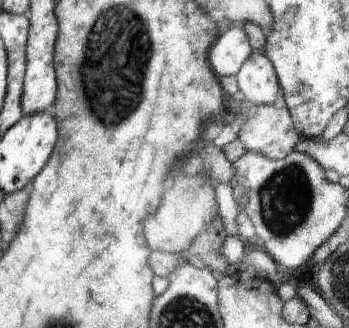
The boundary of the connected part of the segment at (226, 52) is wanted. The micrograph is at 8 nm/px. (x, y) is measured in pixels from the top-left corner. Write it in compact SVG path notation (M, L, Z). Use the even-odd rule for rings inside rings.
M233 27L217 36L210 47L210 69L214 69L220 76L235 77L242 67L242 63L252 55L253 49L248 43L248 37L243 29Z

